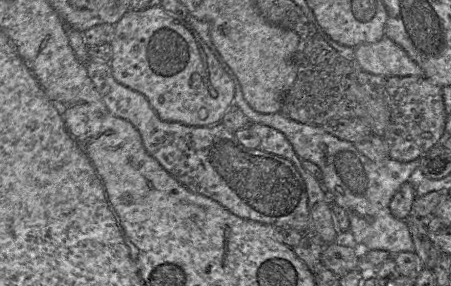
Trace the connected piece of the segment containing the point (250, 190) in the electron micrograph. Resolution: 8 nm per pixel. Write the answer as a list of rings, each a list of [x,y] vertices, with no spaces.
[[[89,60],[86,69],[108,110],[129,121],[139,131],[147,153],[187,189],[213,199],[240,218],[280,229],[311,231],[306,185],[290,160],[244,147],[222,123],[189,126],[163,121],[144,95],[114,79],[109,63]]]

